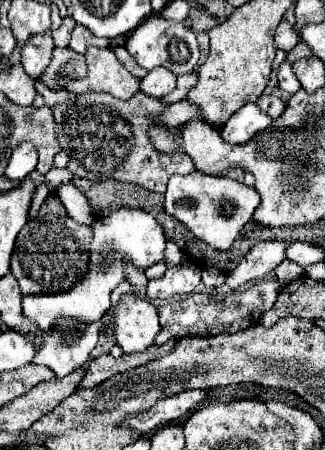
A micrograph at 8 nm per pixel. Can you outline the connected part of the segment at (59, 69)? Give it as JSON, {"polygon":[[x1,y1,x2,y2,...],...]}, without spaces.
{"polygon":[[69,47,55,49,53,59,45,73,39,77,39,81,53,91,61,91,65,89,65,83,69,79,83,79,85,71,87,71,85,55,79,55]]}

